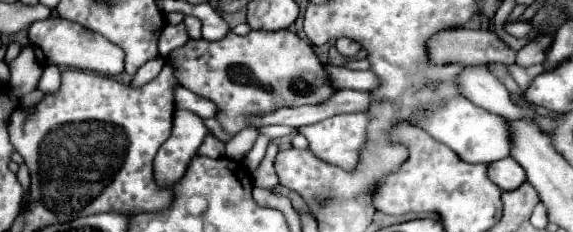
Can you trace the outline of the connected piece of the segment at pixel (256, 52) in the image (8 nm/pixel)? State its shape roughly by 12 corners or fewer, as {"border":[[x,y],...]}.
{"border":[[291,29],[171,51],[231,137],[335,91]]}

